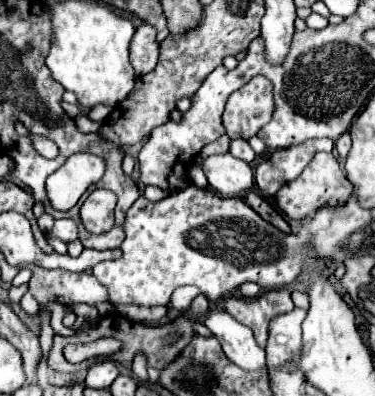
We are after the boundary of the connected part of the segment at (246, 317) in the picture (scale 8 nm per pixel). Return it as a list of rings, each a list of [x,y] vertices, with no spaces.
[[[287,287],[265,291],[255,299],[243,299],[235,295],[227,295],[227,299],[223,299],[223,309],[231,313],[239,323],[245,323],[247,327],[251,327],[261,347],[265,347],[267,343],[271,319],[291,311],[293,307],[295,305],[291,301]]]

